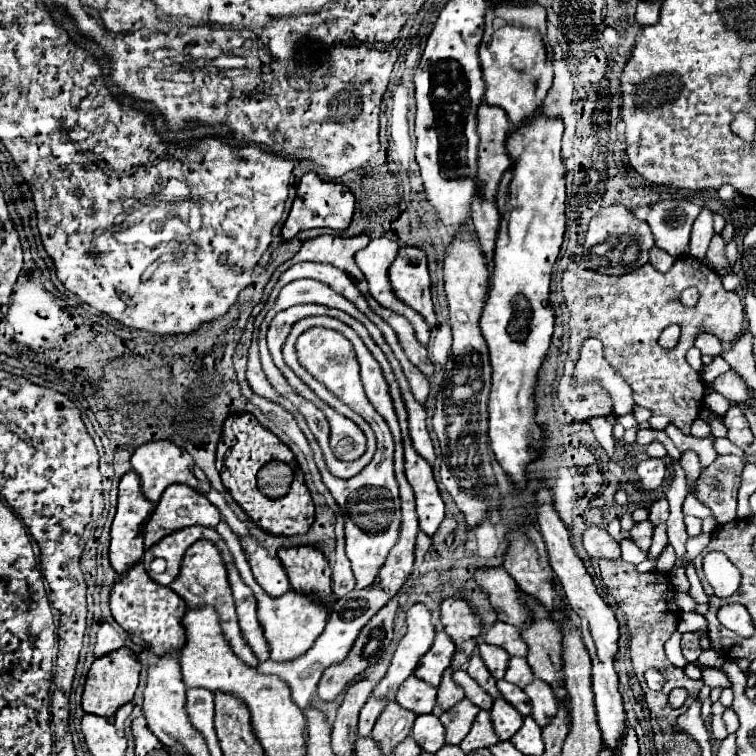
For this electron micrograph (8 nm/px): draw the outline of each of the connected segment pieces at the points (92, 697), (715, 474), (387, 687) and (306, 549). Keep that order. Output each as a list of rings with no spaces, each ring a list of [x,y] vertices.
[[[120,648],[118,652],[112,652],[108,656],[94,660],[88,672],[84,694],[82,694],[84,712],[96,714],[96,716],[114,716],[114,712],[120,706],[132,700],[136,686],[138,686],[138,674],[140,674],[140,662],[130,648]]]
[[[718,456],[698,478],[698,500],[706,504],[720,524],[736,518],[736,496],[746,460],[738,456]]]
[[[416,604],[408,610],[406,626],[408,626],[406,636],[400,640],[386,676],[376,684],[376,688],[372,692],[372,696],[376,696],[376,698],[394,700],[394,694],[400,688],[400,684],[408,676],[414,674],[420,658],[434,644],[436,630],[430,620],[430,610],[424,604]]]
[[[284,546],[278,550],[278,558],[282,560],[296,592],[312,592],[312,596],[318,596],[326,604],[334,602],[330,588],[330,564],[316,546]]]

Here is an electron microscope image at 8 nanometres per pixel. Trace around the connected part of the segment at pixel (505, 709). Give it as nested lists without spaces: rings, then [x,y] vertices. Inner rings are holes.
[[[504,698],[494,700],[494,706],[492,706],[490,714],[492,714],[494,730],[496,730],[500,740],[510,740],[510,736],[518,732],[518,728],[522,726],[522,720],[524,720],[516,712],[516,708],[512,708],[512,704],[508,704]]]

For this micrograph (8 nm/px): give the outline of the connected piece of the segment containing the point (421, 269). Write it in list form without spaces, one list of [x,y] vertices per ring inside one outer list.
[[[400,246],[396,260],[390,264],[390,282],[396,296],[420,312],[430,326],[436,324],[432,296],[430,296],[430,272],[424,250],[416,246]]]

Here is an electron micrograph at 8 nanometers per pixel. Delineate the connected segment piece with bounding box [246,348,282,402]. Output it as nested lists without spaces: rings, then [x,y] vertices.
[[[250,348],[250,356],[248,356],[248,382],[252,386],[252,390],[272,402],[278,402],[282,396],[270,386],[270,382],[266,380],[264,372],[262,372],[262,366],[260,366],[260,356],[258,356],[258,348]]]

